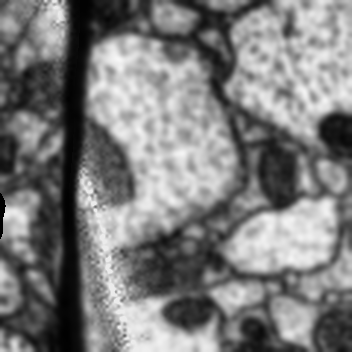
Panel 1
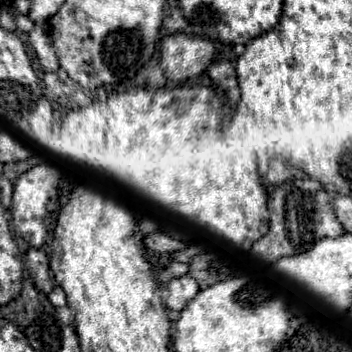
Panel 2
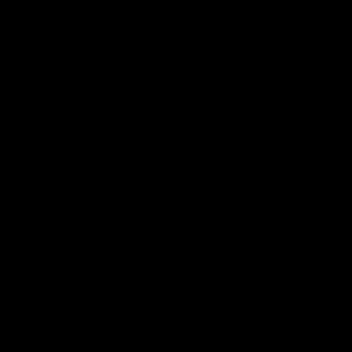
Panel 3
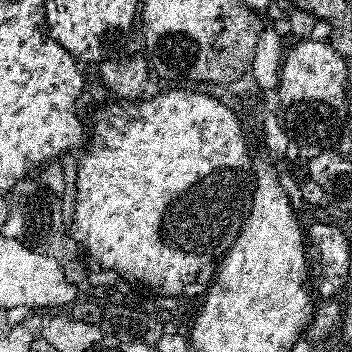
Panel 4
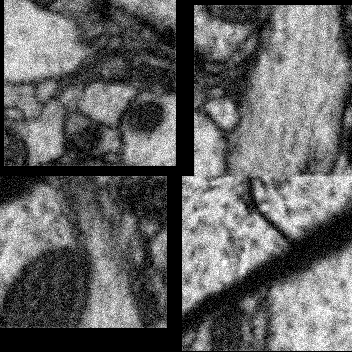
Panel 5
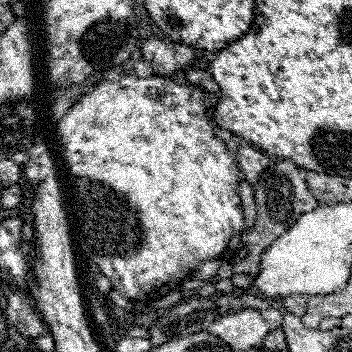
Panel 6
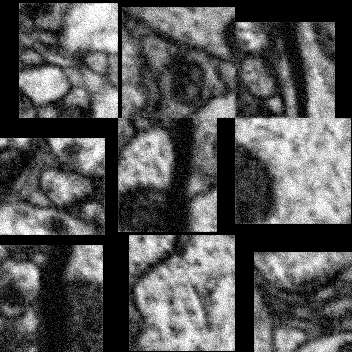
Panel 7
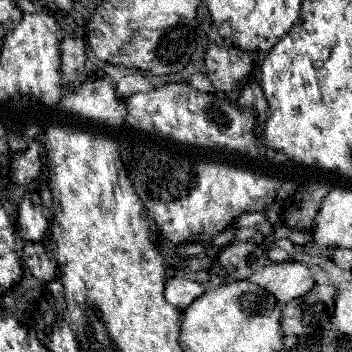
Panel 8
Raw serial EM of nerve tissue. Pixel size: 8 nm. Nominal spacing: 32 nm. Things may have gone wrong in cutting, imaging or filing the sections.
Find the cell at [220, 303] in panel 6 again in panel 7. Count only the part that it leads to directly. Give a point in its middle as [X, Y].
[30, 57]

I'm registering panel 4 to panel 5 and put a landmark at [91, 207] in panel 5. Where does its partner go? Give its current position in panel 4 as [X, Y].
[259, 134]

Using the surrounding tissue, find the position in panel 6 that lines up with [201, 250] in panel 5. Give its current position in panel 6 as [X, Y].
[313, 75]

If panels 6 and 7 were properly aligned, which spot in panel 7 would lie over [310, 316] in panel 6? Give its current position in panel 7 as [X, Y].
[112, 76]

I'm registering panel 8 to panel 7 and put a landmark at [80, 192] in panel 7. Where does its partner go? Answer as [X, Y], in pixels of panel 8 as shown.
[238, 70]

